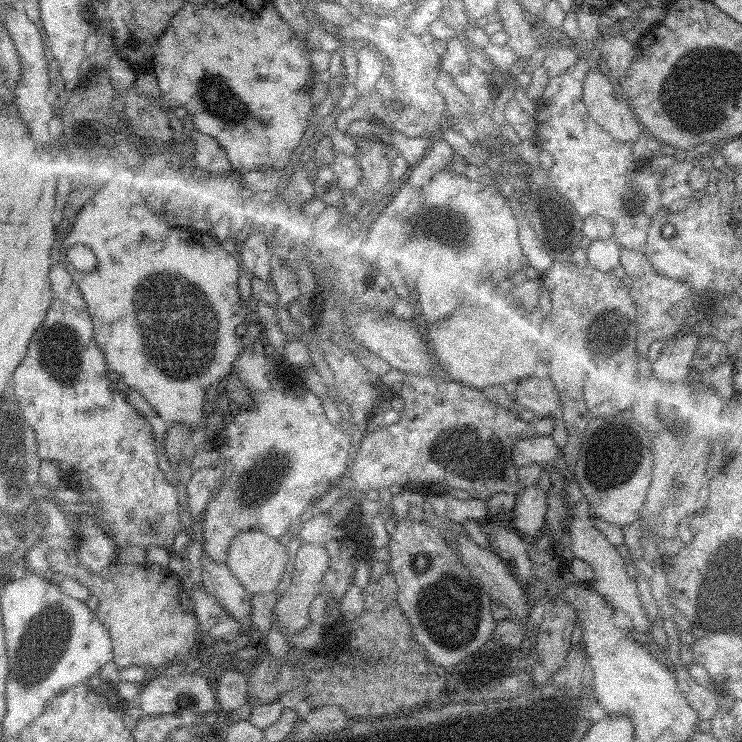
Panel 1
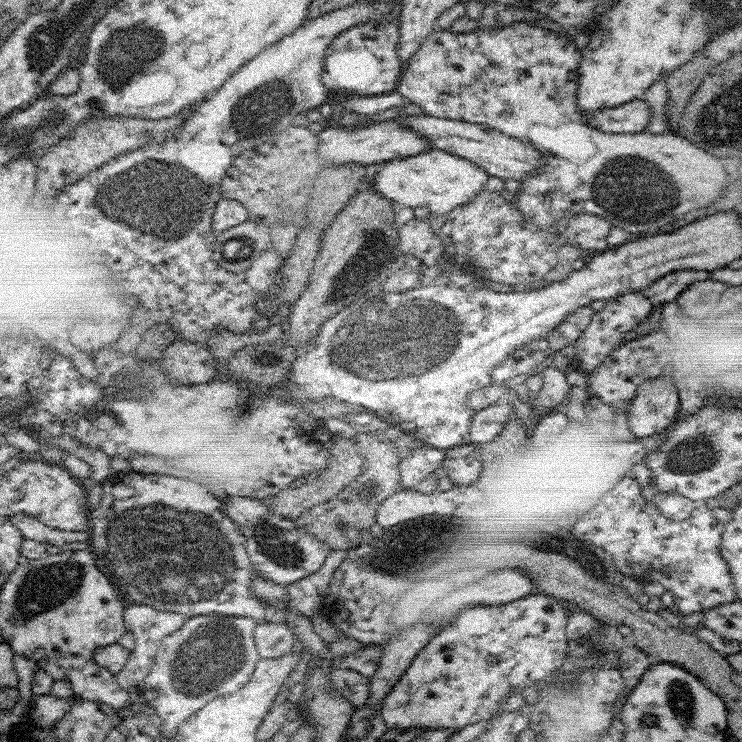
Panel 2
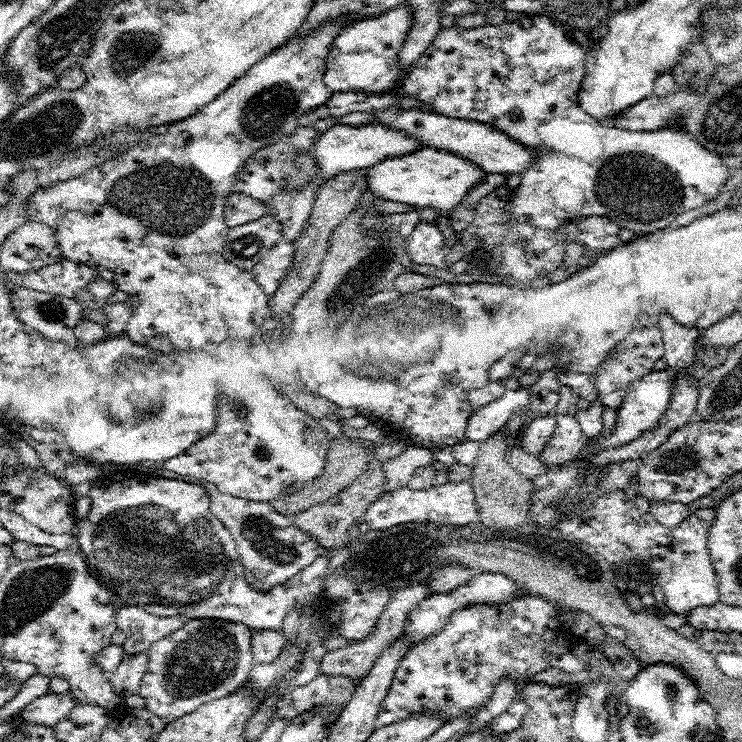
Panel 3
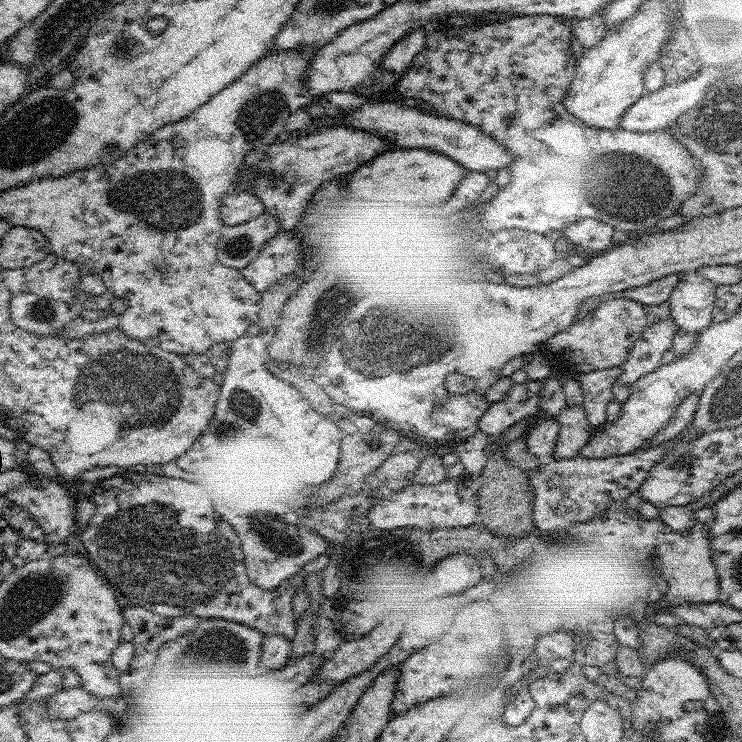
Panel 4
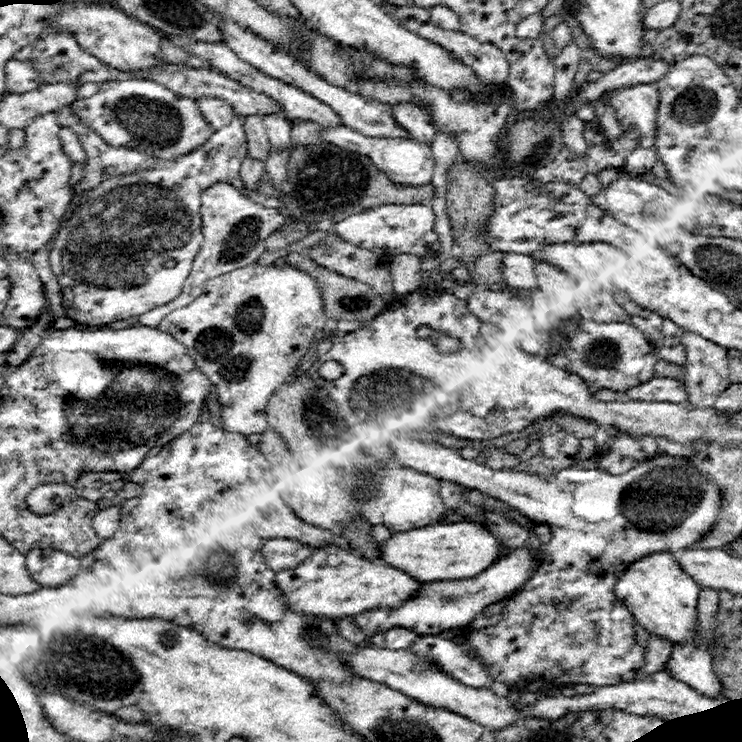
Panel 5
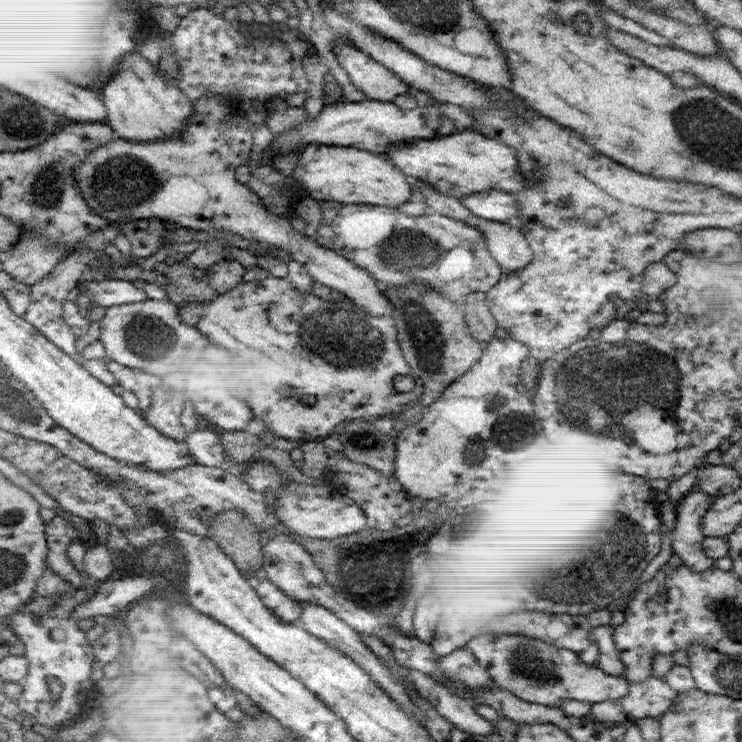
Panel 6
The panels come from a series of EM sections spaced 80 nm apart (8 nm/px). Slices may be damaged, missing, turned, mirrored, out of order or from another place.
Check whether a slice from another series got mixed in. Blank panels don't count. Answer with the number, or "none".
1

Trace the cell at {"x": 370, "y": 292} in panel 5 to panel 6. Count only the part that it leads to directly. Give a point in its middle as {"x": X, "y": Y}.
{"x": 363, "y": 443}

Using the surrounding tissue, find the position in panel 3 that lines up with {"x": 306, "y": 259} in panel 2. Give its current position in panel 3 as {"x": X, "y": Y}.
{"x": 313, "y": 258}

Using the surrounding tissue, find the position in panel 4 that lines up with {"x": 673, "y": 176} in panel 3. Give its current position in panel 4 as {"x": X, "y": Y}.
{"x": 666, "y": 177}

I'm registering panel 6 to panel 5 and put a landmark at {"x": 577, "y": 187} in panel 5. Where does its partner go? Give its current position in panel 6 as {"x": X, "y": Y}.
{"x": 126, "y": 513}

